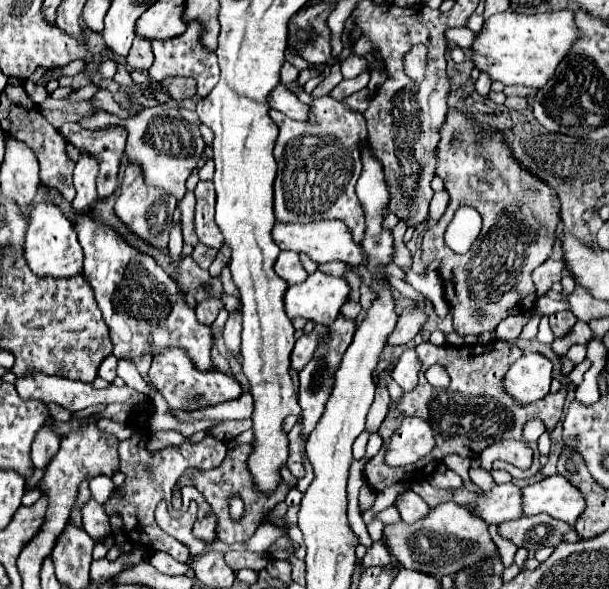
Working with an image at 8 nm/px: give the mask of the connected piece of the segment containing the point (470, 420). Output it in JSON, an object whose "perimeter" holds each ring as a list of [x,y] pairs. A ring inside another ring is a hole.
{"perimeter":[[[494,341],[490,347],[484,349],[484,345],[462,345],[462,347],[452,347],[452,345],[442,345],[436,347],[432,343],[420,343],[416,347],[418,357],[422,361],[422,373],[420,373],[420,383],[416,389],[404,393],[404,403],[398,405],[396,411],[390,413],[390,419],[398,417],[422,417],[430,423],[436,435],[436,449],[430,455],[434,463],[440,463],[448,455],[460,455],[460,457],[476,457],[480,455],[486,447],[492,443],[498,443],[502,439],[516,439],[522,441],[522,429],[526,421],[530,419],[542,419],[548,429],[554,429],[556,423],[562,417],[562,405],[566,399],[566,391],[560,389],[556,395],[548,393],[548,397],[534,401],[530,405],[514,405],[514,399],[506,395],[504,391],[504,373],[512,367],[512,363],[522,357],[522,349],[506,343],[506,341]],[[440,363],[446,367],[450,375],[450,385],[446,389],[436,389],[432,387],[424,371]]]}

